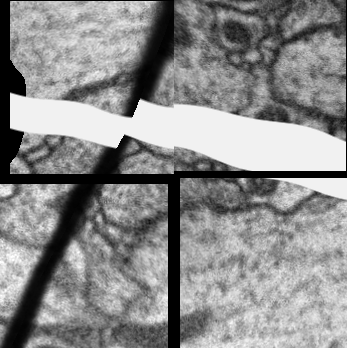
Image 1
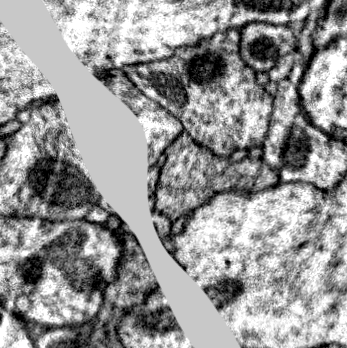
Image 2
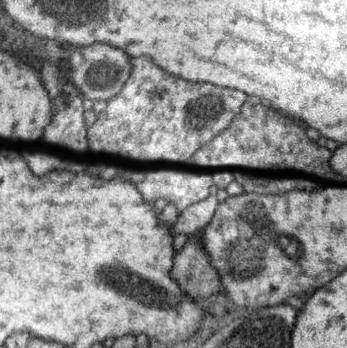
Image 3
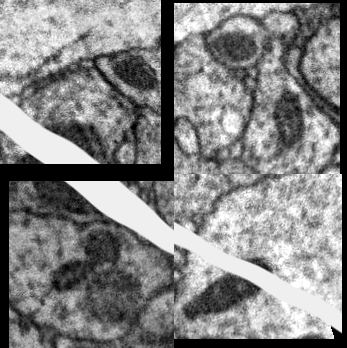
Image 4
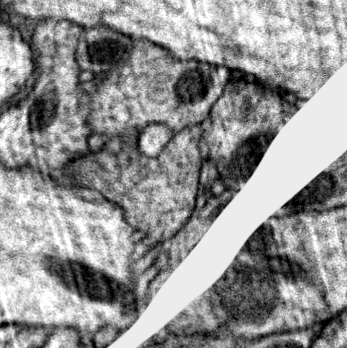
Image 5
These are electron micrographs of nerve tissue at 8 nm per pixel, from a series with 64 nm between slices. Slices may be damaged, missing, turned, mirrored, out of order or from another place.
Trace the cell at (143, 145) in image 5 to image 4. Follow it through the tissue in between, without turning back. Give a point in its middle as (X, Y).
(184, 133)

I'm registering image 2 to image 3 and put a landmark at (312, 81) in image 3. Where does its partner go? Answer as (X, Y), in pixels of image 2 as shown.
(18, 70)

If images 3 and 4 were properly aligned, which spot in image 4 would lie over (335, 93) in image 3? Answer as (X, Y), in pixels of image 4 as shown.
(2, 51)

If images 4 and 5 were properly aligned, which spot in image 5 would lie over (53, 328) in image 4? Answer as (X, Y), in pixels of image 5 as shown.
(312, 324)

